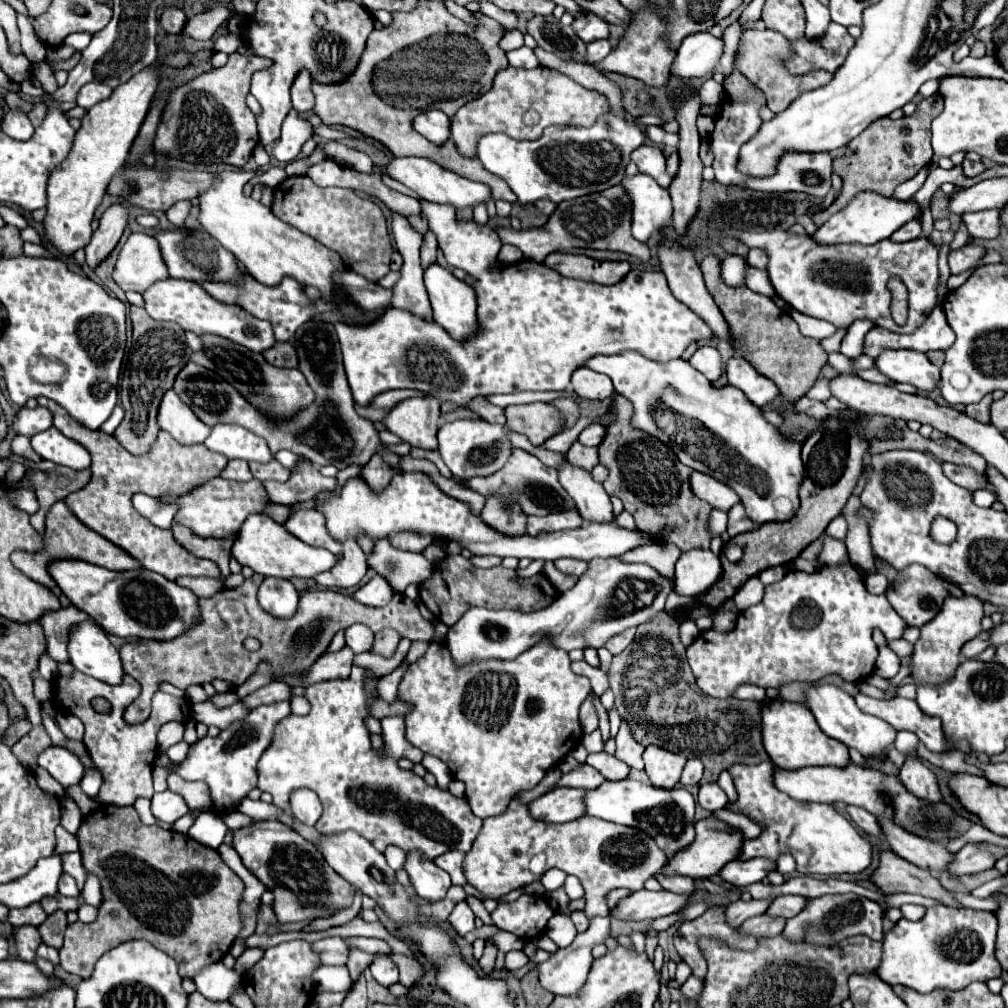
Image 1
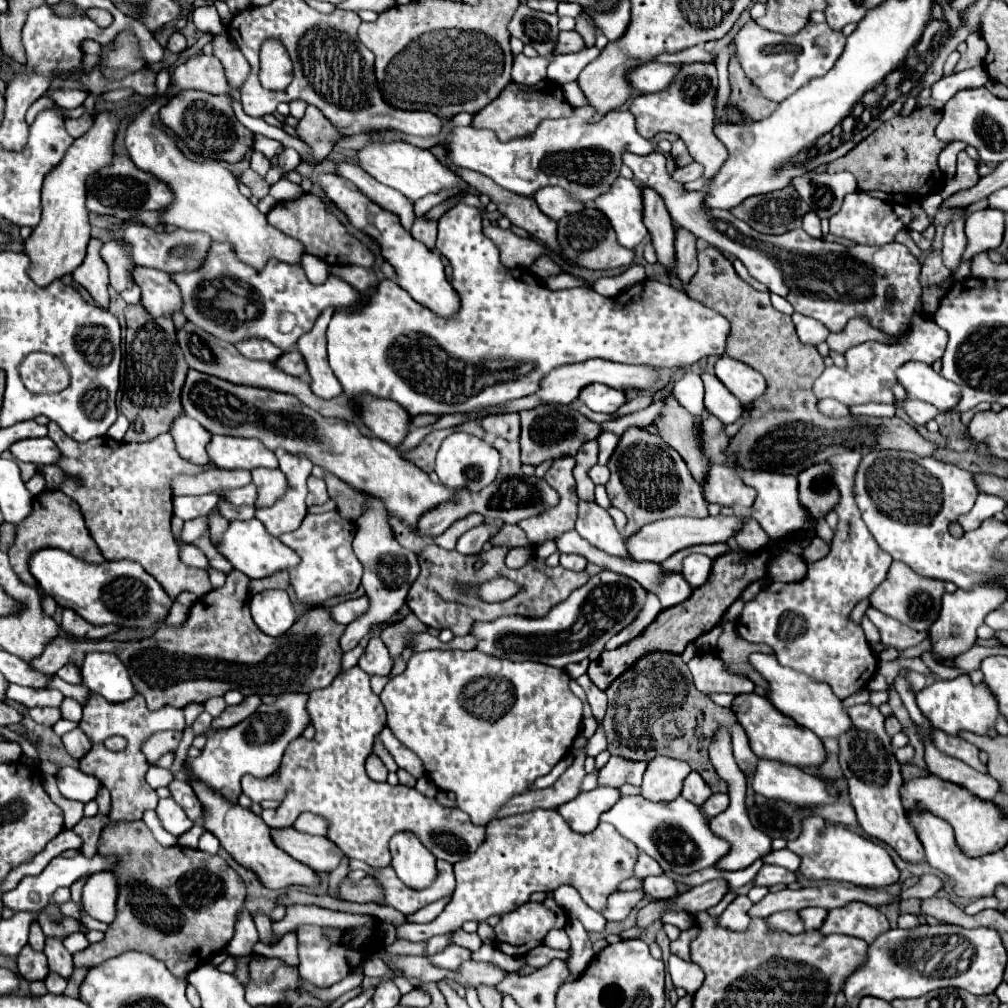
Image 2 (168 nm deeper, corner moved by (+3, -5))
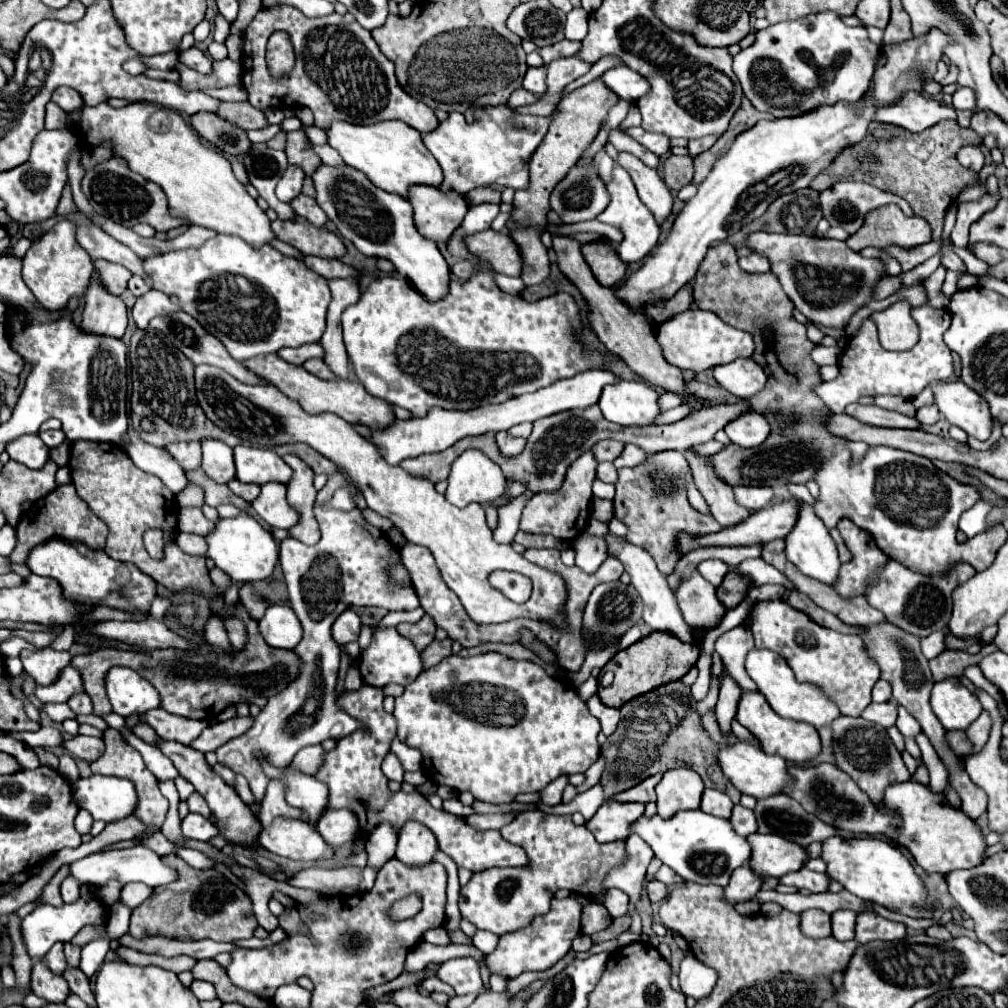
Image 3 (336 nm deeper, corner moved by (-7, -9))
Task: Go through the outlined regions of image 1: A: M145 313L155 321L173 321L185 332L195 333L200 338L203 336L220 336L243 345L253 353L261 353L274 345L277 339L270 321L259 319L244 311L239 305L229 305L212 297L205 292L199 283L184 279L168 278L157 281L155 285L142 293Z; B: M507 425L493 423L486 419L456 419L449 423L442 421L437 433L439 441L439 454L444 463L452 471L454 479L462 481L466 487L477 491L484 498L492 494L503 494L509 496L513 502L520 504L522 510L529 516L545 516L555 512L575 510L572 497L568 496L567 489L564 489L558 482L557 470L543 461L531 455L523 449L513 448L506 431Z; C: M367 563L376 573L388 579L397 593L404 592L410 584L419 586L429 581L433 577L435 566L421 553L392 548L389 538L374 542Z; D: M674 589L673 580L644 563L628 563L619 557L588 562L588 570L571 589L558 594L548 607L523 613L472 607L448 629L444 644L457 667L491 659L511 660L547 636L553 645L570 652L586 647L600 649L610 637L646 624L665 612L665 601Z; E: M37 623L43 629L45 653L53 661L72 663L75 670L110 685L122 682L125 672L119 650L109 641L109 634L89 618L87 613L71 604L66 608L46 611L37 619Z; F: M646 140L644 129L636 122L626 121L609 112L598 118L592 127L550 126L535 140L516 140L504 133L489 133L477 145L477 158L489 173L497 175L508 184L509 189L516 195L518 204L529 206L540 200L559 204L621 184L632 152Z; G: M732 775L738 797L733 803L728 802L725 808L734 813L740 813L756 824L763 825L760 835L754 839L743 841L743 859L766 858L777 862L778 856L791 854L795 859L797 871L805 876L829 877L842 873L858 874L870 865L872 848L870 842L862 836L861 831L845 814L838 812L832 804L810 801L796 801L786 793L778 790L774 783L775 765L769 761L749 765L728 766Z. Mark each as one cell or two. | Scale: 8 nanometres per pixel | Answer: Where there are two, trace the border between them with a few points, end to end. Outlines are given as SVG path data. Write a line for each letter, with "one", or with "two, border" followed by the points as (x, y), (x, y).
A: one
B: two, border (513, 448), (503, 466), (497, 471), (492, 474), (472, 476), (464, 483)
C: one
D: one
E: two, border (88, 618), (77, 621), (68, 628), (66, 649), (69, 661)
F: one
G: one

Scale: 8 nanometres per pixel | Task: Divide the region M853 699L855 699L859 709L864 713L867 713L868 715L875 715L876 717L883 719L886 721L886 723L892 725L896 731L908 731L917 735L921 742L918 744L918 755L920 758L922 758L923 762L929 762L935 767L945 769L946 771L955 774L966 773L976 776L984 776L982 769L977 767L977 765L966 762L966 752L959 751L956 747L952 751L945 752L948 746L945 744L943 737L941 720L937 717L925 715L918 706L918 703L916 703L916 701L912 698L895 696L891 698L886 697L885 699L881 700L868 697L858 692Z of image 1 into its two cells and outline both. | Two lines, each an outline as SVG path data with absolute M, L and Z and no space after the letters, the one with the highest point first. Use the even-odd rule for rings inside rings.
M858 692L853 699L864 713L883 719L896 731L908 731L917 735L929 751L945 752L948 748L943 737L941 720L925 715L912 698L895 696L881 700Z
M923 743L918 744L918 755L922 758L923 762L929 762L935 767L945 769L946 771L958 774L966 773L976 776L984 776L982 769L966 762L967 753L957 750L948 752L932 752L925 748Z

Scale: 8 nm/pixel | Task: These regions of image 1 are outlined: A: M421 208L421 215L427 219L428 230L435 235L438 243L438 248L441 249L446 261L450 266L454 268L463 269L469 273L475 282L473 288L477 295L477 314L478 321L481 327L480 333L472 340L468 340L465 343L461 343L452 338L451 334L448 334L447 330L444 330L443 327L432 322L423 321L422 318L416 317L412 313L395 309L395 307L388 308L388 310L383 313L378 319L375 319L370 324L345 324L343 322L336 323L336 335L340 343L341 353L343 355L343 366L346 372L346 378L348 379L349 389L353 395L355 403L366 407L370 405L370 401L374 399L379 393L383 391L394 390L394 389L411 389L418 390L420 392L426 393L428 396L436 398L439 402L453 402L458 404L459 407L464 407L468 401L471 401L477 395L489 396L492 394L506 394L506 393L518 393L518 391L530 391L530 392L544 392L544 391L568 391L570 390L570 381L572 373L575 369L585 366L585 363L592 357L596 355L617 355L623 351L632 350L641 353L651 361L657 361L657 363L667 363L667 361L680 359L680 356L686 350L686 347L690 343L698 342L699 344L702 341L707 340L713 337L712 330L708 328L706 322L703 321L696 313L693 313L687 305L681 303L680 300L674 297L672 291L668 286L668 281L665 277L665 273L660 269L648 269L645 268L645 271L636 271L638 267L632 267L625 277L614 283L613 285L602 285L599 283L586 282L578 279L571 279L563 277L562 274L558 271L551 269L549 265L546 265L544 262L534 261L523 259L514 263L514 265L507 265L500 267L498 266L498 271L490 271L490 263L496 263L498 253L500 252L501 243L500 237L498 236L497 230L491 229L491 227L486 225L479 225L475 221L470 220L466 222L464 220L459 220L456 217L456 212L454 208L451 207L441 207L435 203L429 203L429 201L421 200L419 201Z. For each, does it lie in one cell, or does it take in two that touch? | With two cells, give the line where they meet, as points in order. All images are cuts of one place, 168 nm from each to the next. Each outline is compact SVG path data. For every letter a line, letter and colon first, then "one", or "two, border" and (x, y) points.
A: one

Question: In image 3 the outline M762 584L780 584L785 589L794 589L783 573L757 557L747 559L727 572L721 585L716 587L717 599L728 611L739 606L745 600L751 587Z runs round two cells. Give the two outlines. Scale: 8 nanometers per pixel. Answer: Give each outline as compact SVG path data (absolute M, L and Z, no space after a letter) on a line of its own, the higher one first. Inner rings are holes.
M760 557L747 559L733 568L732 571L739 571L739 574L750 577L751 587L762 584L780 584L785 589L794 589L792 583L783 573L779 572L777 568L771 567Z
M730 570L723 578L721 585L716 587L716 595L719 603L728 611L739 606L745 600L750 589L750 577L739 574L739 571Z

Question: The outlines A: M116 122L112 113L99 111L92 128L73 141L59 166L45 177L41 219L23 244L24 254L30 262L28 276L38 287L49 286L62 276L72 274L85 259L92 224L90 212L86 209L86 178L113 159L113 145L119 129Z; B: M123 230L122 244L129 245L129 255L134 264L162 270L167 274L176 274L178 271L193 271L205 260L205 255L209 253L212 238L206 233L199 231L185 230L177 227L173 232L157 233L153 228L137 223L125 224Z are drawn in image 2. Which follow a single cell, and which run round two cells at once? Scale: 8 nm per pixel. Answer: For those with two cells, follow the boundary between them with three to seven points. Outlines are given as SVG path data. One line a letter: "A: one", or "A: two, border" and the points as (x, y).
A: one
B: one

